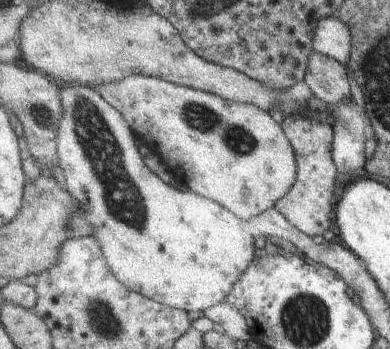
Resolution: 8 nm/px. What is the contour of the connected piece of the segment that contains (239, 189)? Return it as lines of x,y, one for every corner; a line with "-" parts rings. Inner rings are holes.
135,75
96,89
127,119
139,141
158,151
190,190
248,221
271,210
299,178
291,140
268,111
196,88

